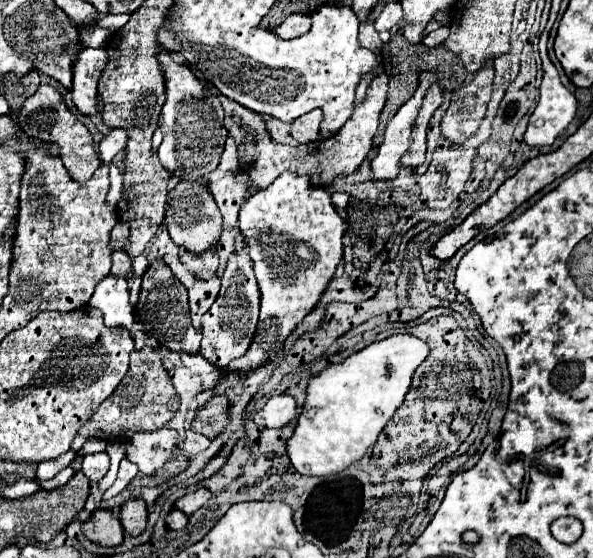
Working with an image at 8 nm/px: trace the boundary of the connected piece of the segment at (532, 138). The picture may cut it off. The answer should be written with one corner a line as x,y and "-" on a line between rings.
547,26
539,38
539,52
541,52
541,60
543,60
543,82
541,82
541,98
537,108
533,110
533,114
529,116
529,124
525,130
525,144
529,146
551,146
555,142
555,138
569,126
569,122
575,118
577,112
577,98
561,84
557,68
553,66
553,62
547,56
547,38
549,38
549,30
551,26

